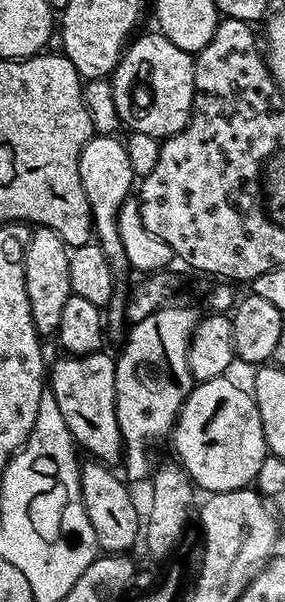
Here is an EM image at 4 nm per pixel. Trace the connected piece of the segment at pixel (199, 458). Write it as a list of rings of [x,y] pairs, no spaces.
[[[223,376],[196,382],[171,434],[180,467],[188,473],[198,490],[206,489],[204,492],[209,495],[252,486],[267,456],[263,419],[259,419],[257,399],[248,388],[240,389],[235,382],[229,380],[228,376]]]

